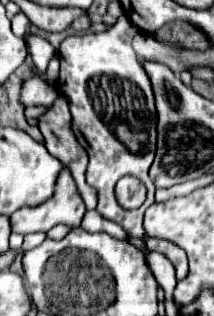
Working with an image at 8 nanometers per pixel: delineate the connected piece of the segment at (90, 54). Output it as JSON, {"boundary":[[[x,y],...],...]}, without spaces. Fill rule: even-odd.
{"boundary":[[[120,18],[108,32],[100,34],[86,34],[86,36],[68,36],[60,50],[58,58],[62,62],[60,78],[56,82],[58,92],[62,92],[70,102],[72,112],[72,130],[76,134],[82,134],[88,142],[88,172],[86,180],[90,186],[98,190],[98,212],[120,224],[128,234],[144,238],[150,250],[162,252],[174,266],[176,278],[182,280],[188,274],[188,258],[186,252],[172,244],[166,246],[166,240],[158,238],[146,238],[142,228],[142,218],[146,208],[154,202],[154,184],[148,178],[150,164],[156,154],[156,102],[154,102],[154,90],[150,84],[150,78],[138,58],[138,54],[132,50],[132,38],[138,32],[136,26],[128,18]],[[126,134],[136,134],[136,148],[126,138]],[[122,176],[136,176],[144,182],[148,188],[148,198],[138,210],[124,210],[114,196],[114,186]]]}

